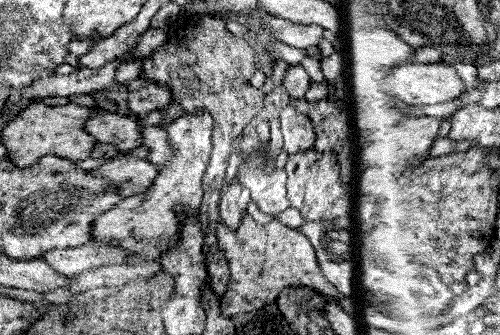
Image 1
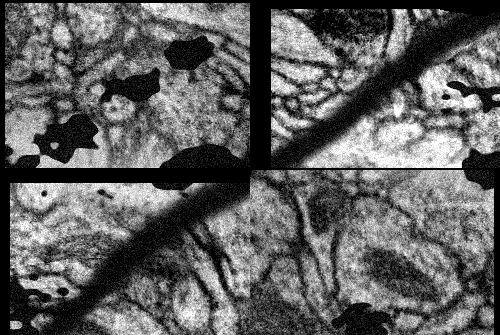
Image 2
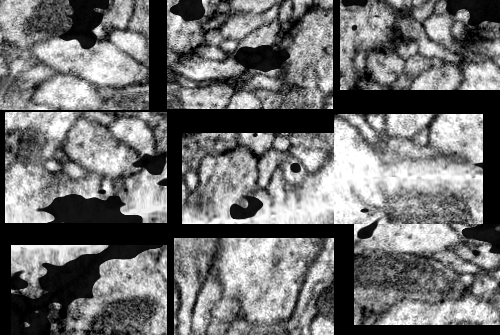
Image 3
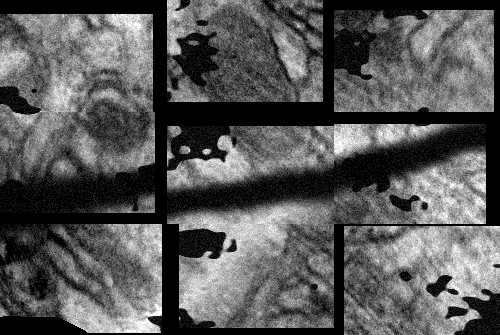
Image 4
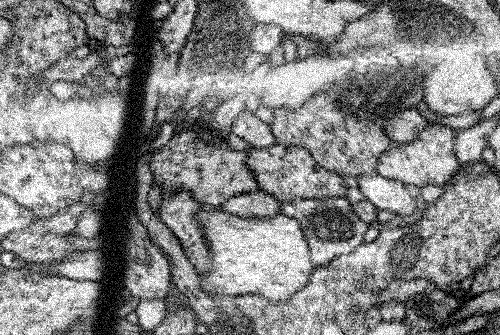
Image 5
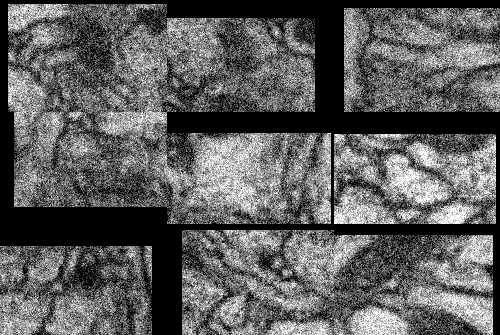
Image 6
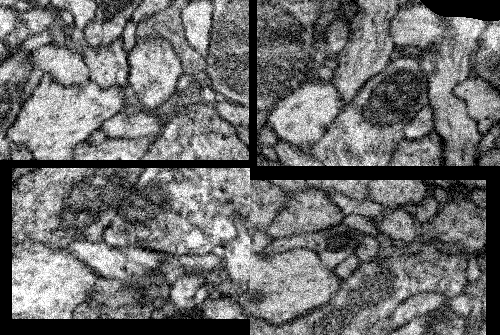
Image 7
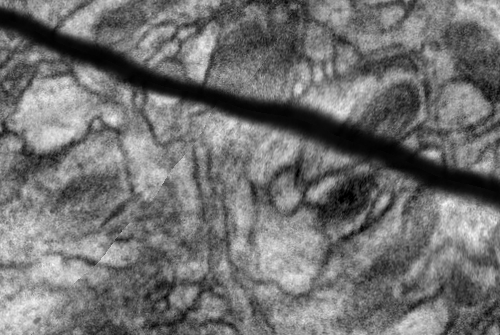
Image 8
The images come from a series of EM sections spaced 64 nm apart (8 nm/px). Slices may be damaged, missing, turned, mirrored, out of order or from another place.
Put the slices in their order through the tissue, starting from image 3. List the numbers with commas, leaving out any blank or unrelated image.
3, 2, 1, 6, 5, 8, 4, 7

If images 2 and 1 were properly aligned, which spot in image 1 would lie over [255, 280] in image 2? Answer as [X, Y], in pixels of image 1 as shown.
[264, 302]

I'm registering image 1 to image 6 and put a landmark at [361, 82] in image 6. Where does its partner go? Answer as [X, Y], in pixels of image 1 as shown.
[165, 306]

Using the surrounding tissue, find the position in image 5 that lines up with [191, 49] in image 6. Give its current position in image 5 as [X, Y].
[453, 252]

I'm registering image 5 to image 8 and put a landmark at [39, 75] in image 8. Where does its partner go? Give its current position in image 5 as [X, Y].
[58, 95]

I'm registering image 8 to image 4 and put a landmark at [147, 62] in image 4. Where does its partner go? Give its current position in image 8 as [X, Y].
[355, 38]

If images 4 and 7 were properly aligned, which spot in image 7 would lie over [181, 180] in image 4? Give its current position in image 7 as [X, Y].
[334, 136]

